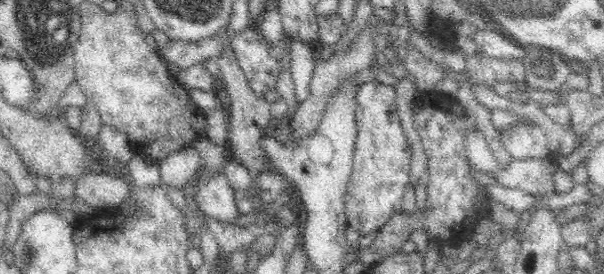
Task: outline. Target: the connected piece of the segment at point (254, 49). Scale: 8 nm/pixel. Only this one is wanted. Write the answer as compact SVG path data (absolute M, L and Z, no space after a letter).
M259 23L247 26L232 36L231 45L236 59L238 59L246 81L248 81L248 87L258 99L265 100L270 90L277 92L276 82L278 82L280 75L285 71L291 72L291 44L292 40L286 36L274 44L268 42Z

